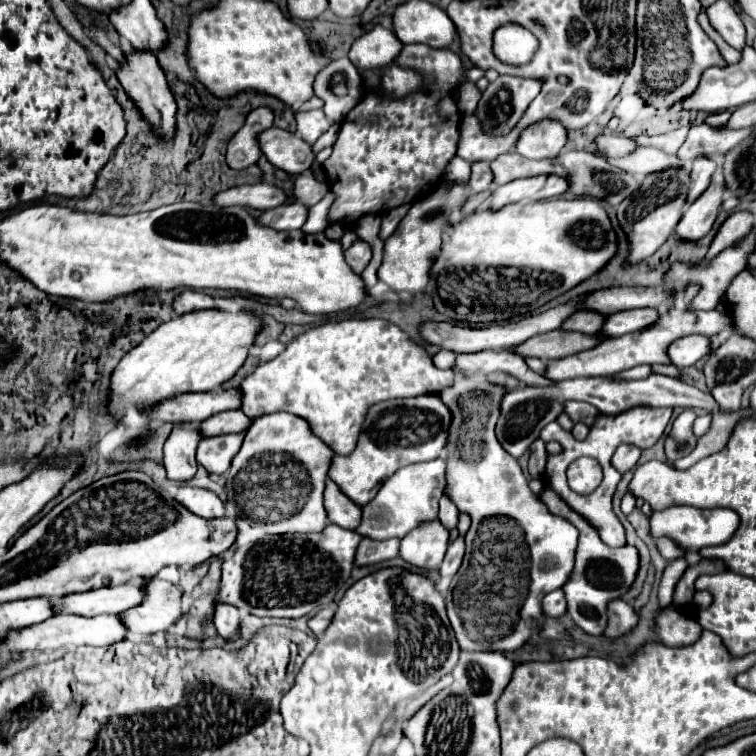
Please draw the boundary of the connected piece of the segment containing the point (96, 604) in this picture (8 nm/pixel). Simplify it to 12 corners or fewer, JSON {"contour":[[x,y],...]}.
{"contour":[[140,584],[54,598],[54,614],[120,614],[142,602]]}

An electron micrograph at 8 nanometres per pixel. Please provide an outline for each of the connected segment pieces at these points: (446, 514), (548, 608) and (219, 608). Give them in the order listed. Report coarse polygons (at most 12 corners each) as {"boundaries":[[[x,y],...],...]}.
{"boundaries":[[[447,495],[439,502],[439,520],[448,530],[458,525],[459,511]],[[562,590],[544,596],[544,614],[558,618],[566,614]],[[216,604],[214,624],[222,638],[238,630],[240,612],[228,604]]]}

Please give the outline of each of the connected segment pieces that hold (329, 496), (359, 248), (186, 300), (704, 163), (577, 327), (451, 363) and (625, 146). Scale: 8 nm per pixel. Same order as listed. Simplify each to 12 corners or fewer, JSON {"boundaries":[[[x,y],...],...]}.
{"boundaries":[[[328,480],[324,508],[328,520],[356,530],[362,508]],[[354,240],[344,252],[354,272],[362,272],[372,258],[368,242]],[[184,290],[174,298],[174,312],[214,308],[212,296]],[[698,156],[690,178],[688,204],[696,200],[712,180],[716,162]],[[580,310],[560,328],[564,332],[594,334],[604,322],[602,314]],[[440,350],[432,360],[436,368],[454,368],[456,354]],[[602,134],[596,144],[606,158],[632,154],[638,144],[620,134]]]}

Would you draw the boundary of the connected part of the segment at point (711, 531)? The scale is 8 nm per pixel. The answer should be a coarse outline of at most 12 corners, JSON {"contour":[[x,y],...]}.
{"contour":[[726,508],[652,510],[650,534],[670,538],[688,564],[738,528]]}

